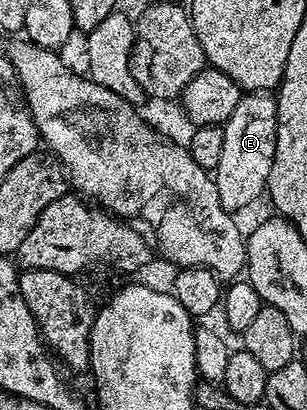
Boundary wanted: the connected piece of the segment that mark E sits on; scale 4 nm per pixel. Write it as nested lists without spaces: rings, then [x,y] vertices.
[[[248,91],[238,99],[238,107],[223,123],[222,156],[214,170],[218,199],[229,211],[252,205],[256,197],[265,196],[270,167],[274,167],[274,151],[278,135],[278,107],[275,96],[268,91]]]

